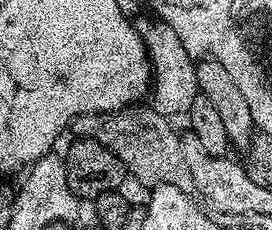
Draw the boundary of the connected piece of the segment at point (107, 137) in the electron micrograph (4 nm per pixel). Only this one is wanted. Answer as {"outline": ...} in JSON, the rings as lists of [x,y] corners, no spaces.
{"outline":[[[134,104],[126,106],[123,110],[112,110],[106,114],[81,114],[78,118],[73,119],[71,127],[74,135],[82,138],[94,138],[99,144],[106,146],[111,152],[115,152],[115,156],[119,156],[119,160],[125,165],[126,175],[130,179],[133,178],[137,182],[142,182],[145,188],[155,186],[174,186],[183,191],[184,194],[196,195],[199,190],[199,183],[193,178],[194,167],[189,166],[190,159],[181,150],[182,135],[173,131],[173,126],[168,117],[164,114],[157,113],[152,108],[146,108],[144,105]]]}

